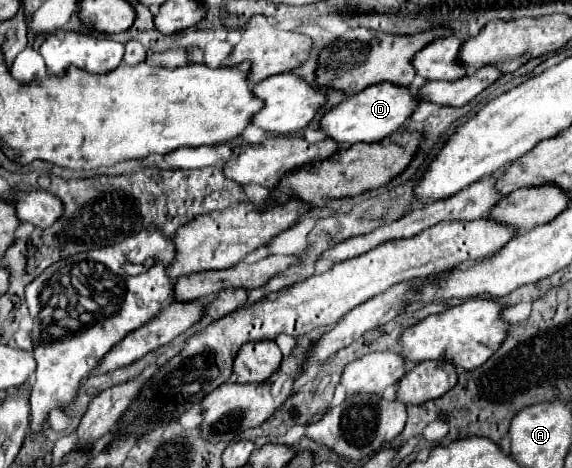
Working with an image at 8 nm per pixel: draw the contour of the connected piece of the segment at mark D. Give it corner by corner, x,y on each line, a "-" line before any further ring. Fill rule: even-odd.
377,83
361,93
349,97
347,101
339,103
337,107
329,109
321,119
321,129
327,133
327,137
335,139
339,145
353,145
353,143
375,143
397,129
403,127
403,123
415,113
419,107
421,97
413,93
409,87
397,85
397,83

